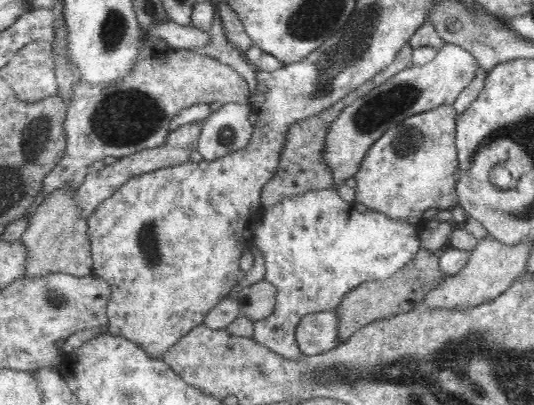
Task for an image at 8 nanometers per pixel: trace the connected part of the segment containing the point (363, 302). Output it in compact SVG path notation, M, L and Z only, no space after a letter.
M419 248L412 261L406 263L393 277L382 281L366 282L346 295L339 309L336 310L339 320L339 339L336 345L348 341L354 333L374 323L373 321L377 319L387 318L398 312L412 311L423 302L430 291L437 289L445 279L439 265L439 258L434 252Z

